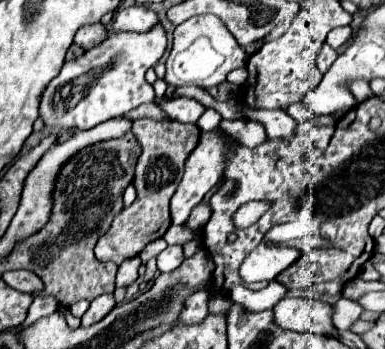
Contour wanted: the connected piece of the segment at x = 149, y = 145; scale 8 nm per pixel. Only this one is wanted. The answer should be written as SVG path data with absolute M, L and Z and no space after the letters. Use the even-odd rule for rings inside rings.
M150 118L134 120L132 134L142 146L142 154L138 158L136 176L134 176L134 186L138 196L132 206L124 208L116 216L110 230L98 240L94 252L96 252L96 258L102 262L122 264L124 260L138 256L146 248L146 244L166 234L166 230L170 228L170 198L176 192L184 172L186 142L188 142L188 154L190 154L196 148L200 138L200 130L196 124L182 124L174 120L156 122ZM108 258L124 258L124 260L108 260Z

